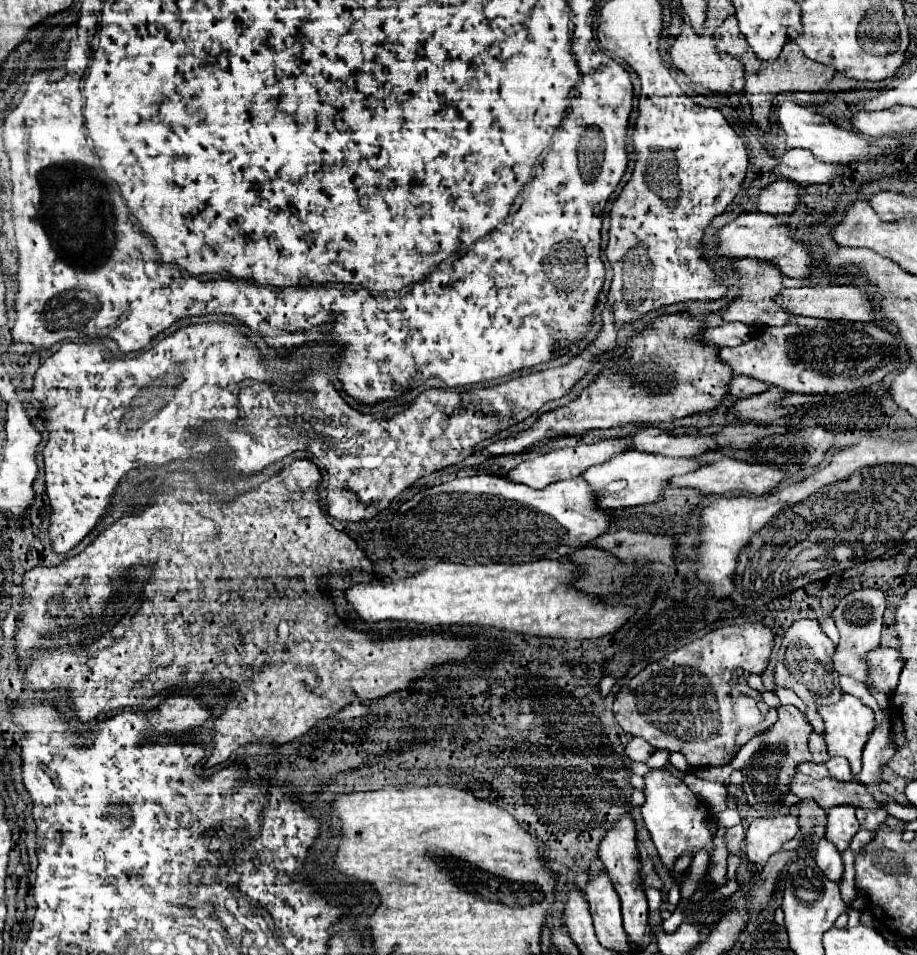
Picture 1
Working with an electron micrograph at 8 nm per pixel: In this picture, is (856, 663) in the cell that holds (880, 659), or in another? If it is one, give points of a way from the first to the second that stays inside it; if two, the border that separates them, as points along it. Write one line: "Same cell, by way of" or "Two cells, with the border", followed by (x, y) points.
Two cells, with the border (881, 646), (867, 654), (866, 663), (867, 670), (869, 671), (869, 682), (872, 682), (878, 691), (890, 694)

